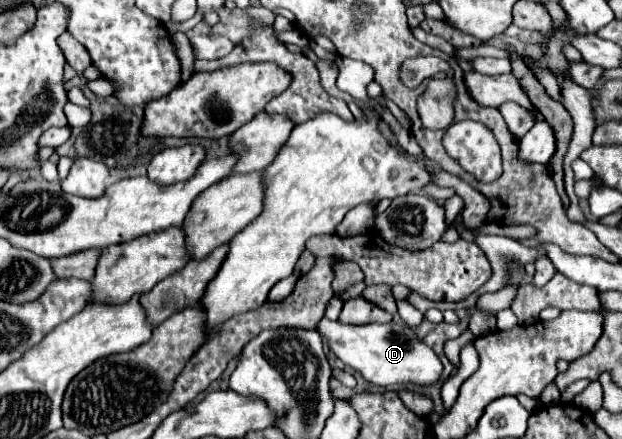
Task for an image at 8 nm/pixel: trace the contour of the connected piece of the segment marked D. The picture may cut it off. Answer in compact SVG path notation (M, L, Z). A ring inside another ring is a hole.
M323 318L319 322L319 334L329 340L335 356L353 366L367 382L375 386L393 386L393 384L417 384L433 386L443 374L443 364L439 356L417 338L413 328L397 322L387 324L365 324L365 326L347 326L341 322L331 322Z

